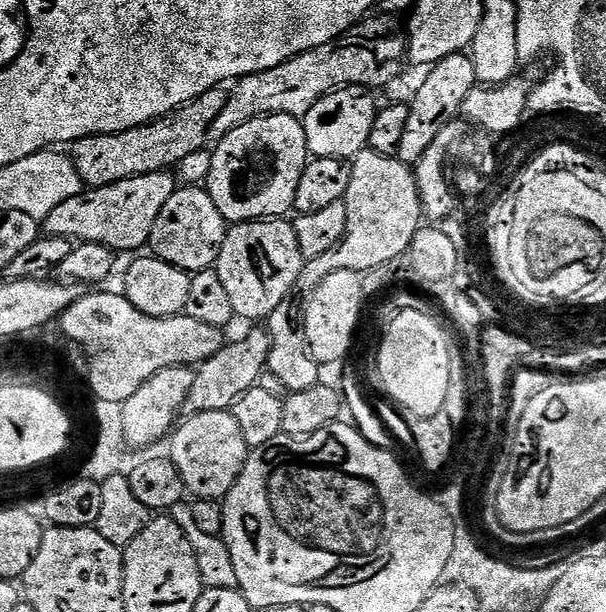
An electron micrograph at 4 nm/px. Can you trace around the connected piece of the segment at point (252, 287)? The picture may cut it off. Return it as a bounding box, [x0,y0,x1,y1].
[214,220,305,320]

